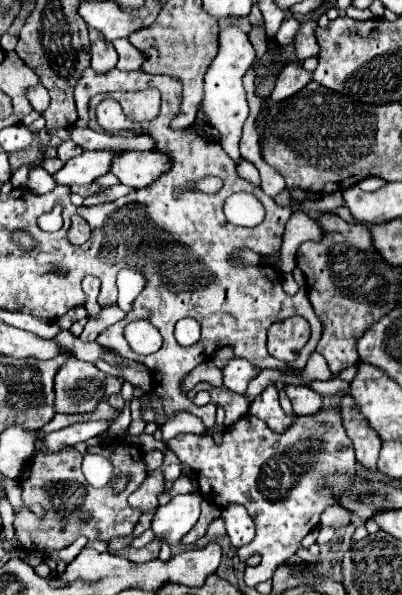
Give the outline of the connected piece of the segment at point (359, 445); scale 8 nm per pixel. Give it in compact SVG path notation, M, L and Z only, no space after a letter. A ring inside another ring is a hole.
M342 396L342 412L344 412L346 432L352 438L352 444L354 444L354 450L356 450L356 460L366 470L374 472L376 462L378 462L378 452L380 452L380 446L382 446L380 438L368 426L364 416L360 416L360 412L356 412L356 408L352 408L350 396Z

